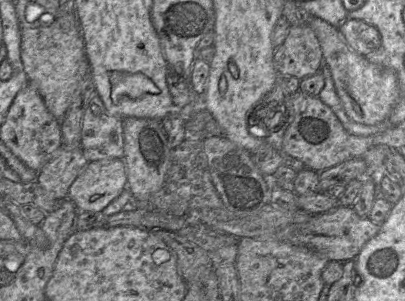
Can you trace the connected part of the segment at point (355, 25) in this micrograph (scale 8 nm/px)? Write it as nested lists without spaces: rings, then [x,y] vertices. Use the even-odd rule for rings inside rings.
[[[360,19],[346,20],[339,31],[350,48],[363,56],[381,46],[381,35],[377,28]]]

